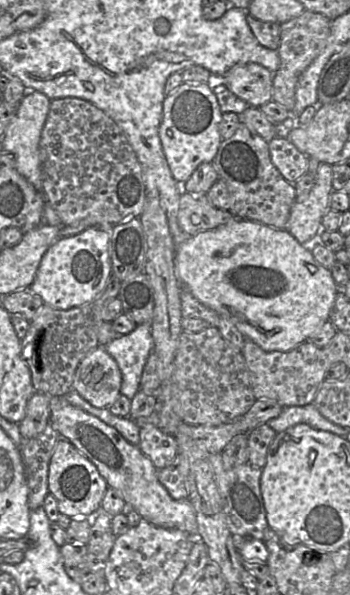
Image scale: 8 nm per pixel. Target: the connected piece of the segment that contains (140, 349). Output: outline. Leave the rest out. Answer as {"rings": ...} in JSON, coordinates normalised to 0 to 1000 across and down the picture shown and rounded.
{"rings":[[[431,543],[397,545],[369,561],[340,563],[326,571],[289,583],[297,583],[297,587],[326,602],[346,624],[346,664],[354,664],[369,672],[377,672],[391,657],[397,655],[397,645],[403,640],[403,632],[414,610],[429,593],[437,590]]]}

